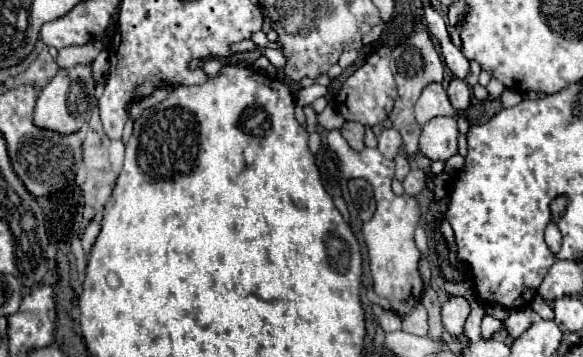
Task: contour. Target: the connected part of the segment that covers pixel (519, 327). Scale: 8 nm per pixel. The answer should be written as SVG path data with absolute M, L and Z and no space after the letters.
M531 308L511 310L509 318L505 320L505 330L509 332L511 338L519 338L531 326L533 320L535 320L535 316L533 316L533 310Z

